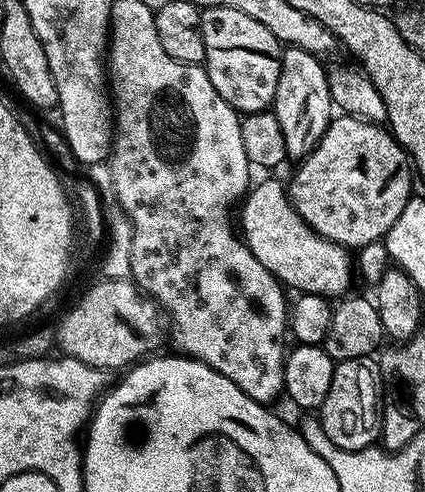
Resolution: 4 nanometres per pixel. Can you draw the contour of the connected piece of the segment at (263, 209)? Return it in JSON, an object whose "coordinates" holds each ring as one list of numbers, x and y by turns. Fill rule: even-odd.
{"coordinates":[[263,181,259,186,257,185,242,198,243,210,240,211,239,217,237,213,237,225,239,221,238,228,241,230,241,236,247,242,249,251,253,251,257,263,261,263,261,267,265,267,265,271,273,274,288,290,316,293,328,299,342,298,350,290,347,288,351,285,351,269,353,273,352,254,343,246,312,231,309,223,305,223,305,219,301,219,298,211,291,206,291,199,284,182,282,185,279,181]]}

